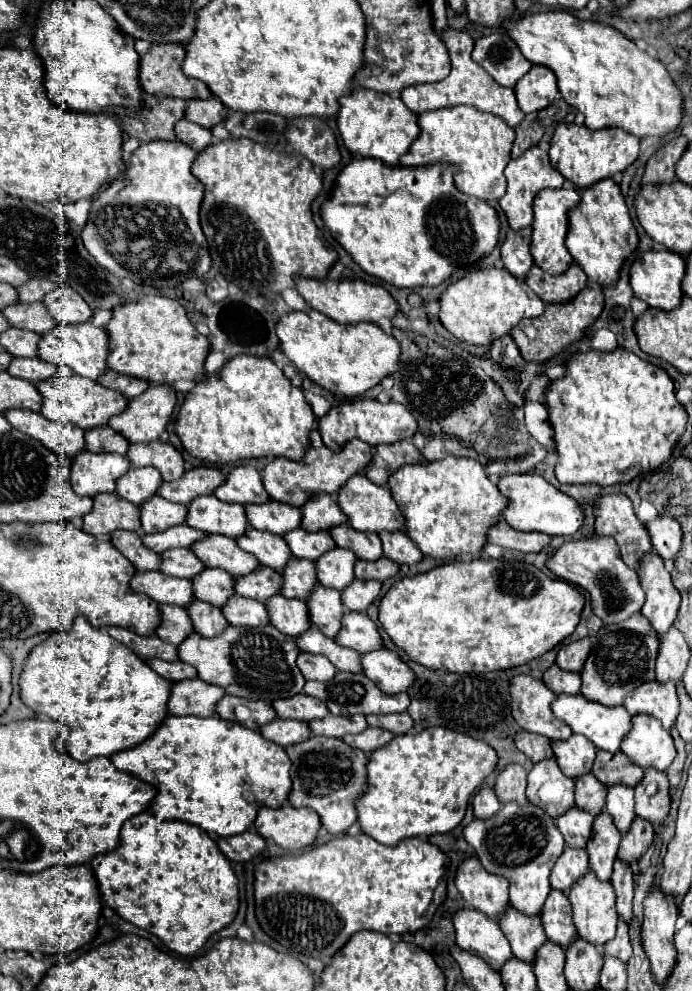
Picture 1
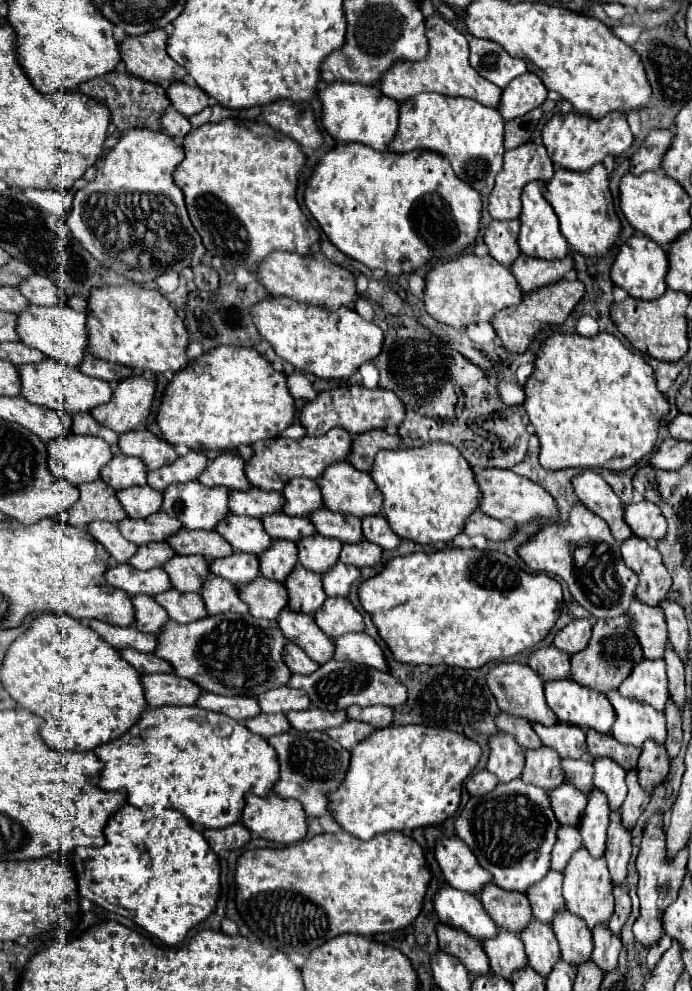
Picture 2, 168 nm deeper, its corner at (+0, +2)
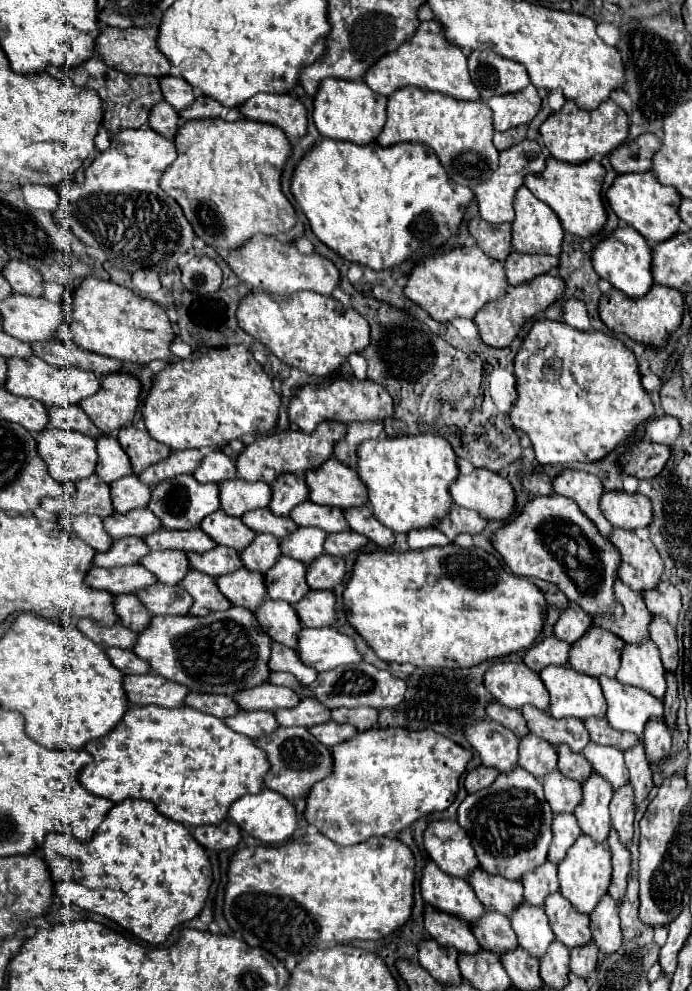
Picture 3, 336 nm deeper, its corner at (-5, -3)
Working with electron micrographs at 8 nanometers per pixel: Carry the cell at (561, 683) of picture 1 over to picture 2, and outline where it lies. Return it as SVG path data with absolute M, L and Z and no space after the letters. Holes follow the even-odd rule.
M555 646L539 648L529 656L529 666L547 682L547 680L565 680L569 678L569 656L557 650Z

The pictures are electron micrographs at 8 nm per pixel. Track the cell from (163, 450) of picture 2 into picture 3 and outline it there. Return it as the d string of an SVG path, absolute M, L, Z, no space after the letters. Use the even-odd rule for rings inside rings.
M124 427L118 433L118 441L122 449L128 453L134 473L140 475L144 469L148 469L154 463L160 463L170 457L170 449L158 441L154 441L148 431L136 429L136 427Z

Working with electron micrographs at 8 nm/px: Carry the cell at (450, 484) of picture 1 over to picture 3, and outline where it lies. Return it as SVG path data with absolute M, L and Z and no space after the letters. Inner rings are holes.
M404 435L366 441L358 447L358 475L368 485L374 517L394 533L436 527L454 505L450 485L458 479L458 461L452 445L438 435Z

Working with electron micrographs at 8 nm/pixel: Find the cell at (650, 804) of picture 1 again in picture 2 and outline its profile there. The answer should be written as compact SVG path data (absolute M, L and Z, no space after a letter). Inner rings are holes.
M645 742L645 746L641 748L641 756L637 760L637 772L639 782L647 792L661 784L669 772L669 756L665 746L657 742Z

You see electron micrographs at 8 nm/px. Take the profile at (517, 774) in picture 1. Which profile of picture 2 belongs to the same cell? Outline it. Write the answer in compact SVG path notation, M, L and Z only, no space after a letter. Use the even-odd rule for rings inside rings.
M497 732L489 736L489 762L487 770L493 772L499 782L511 782L515 778L521 778L523 762L525 762L525 750L515 742L511 734Z

